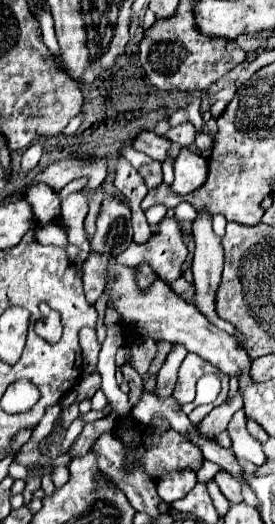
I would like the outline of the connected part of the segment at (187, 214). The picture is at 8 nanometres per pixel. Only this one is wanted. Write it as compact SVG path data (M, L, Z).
M181 202L177 208L175 208L175 218L177 220L195 220L195 208L189 204L189 202Z

